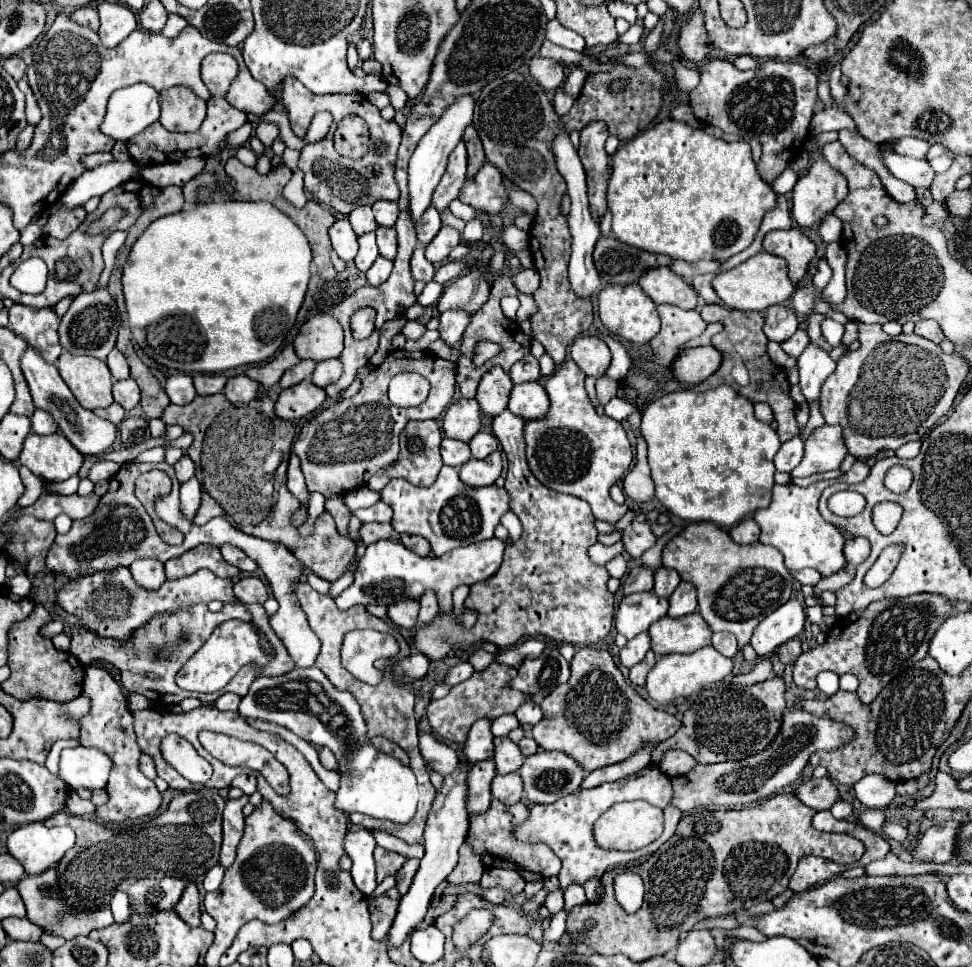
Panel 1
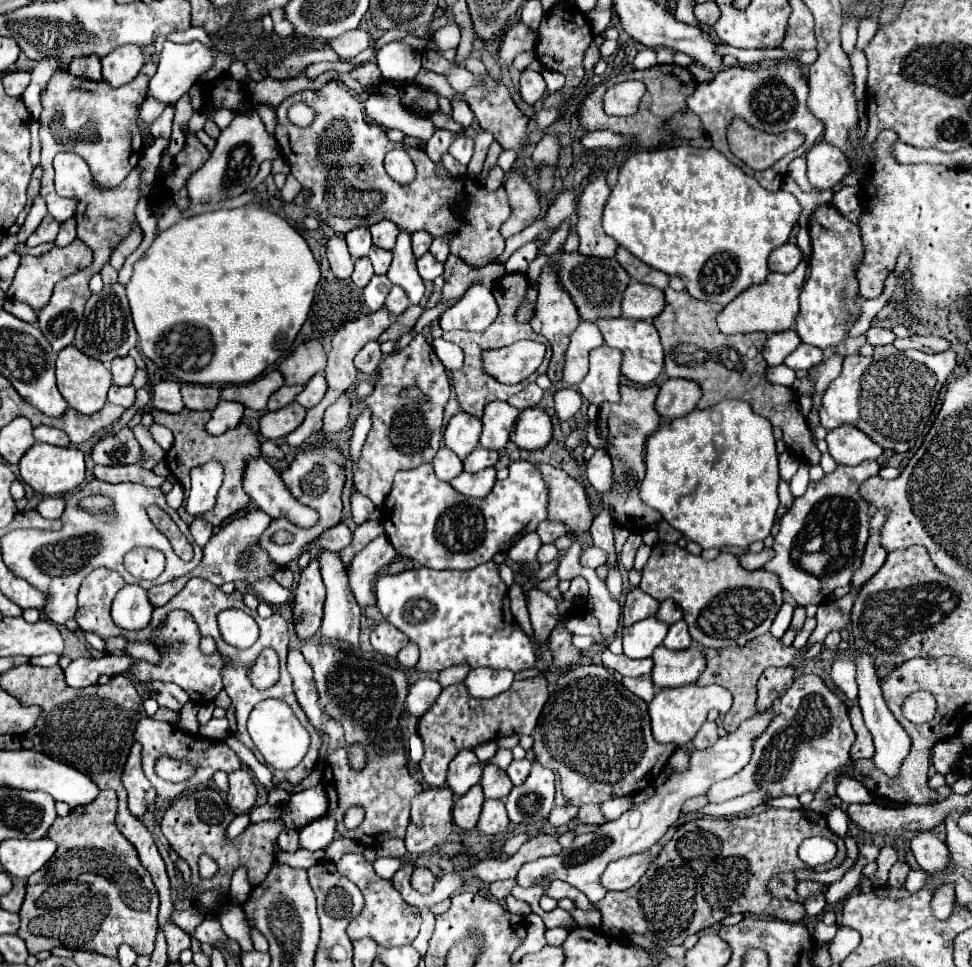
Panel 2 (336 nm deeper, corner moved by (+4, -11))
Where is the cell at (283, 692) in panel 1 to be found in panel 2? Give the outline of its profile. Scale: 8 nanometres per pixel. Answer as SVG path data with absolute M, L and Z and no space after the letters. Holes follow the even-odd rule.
M326 814L304 826L304 830L300 830L300 844L312 852L324 850L334 840L334 834L336 834L336 820Z

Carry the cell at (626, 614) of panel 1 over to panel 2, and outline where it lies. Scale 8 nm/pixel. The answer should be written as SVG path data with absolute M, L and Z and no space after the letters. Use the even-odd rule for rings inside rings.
M656 616L634 622L632 626L624 626L622 628L624 654L628 658L652 656L654 648L658 648L662 644L662 640L666 638L666 632L668 632L668 626L662 624Z

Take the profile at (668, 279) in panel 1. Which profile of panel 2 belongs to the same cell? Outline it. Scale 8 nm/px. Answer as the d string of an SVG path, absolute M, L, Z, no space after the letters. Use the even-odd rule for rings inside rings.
M632 282L626 292L624 292L624 300L622 300L622 316L624 318L632 318L632 320L646 320L650 322L654 316L658 316L658 312L662 312L664 308L664 292L648 286L648 284L640 284L640 282Z

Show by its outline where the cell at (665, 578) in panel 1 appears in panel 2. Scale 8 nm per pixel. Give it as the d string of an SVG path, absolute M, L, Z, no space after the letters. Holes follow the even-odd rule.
M662 600L656 618L666 624L674 624L674 622L682 620L682 608L678 608L678 604L674 600Z

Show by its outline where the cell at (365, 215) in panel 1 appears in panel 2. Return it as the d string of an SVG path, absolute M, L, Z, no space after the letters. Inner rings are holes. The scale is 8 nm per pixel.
M360 226L360 228L354 228L346 234L346 242L348 242L348 250L352 254L352 258L362 258L362 256L368 256L368 250L372 246L372 240L370 240L370 230Z

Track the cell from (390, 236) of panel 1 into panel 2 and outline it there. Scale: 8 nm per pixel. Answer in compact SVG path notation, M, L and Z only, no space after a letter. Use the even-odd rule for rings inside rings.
M372 246L368 258L372 260L376 274L386 274L388 272L388 266L392 262L392 252L390 250L382 250L378 246Z

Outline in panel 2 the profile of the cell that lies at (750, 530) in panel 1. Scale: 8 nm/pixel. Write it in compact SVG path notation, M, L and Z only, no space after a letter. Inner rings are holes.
M764 548L764 550L758 552L758 554L742 554L742 556L740 556L740 564L742 564L742 568L746 568L746 570L758 570L758 568L762 568L770 558L772 558L772 554Z

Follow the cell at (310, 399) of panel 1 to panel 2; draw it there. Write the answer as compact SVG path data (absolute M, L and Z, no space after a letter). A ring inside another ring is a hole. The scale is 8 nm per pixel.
M298 402L288 404L286 408L280 408L274 412L266 412L260 418L260 434L268 440L284 438L302 424L304 412L306 412L304 406L300 406Z

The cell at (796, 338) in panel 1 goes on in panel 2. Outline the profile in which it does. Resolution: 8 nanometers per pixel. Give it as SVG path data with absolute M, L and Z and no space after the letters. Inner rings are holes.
M800 344L790 356L786 356L784 364L792 370L810 370L822 362L822 350L810 344Z

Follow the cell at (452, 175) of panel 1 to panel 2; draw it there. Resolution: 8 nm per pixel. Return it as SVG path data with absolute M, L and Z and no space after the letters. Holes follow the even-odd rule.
M458 138L448 150L460 164L468 164L472 158L472 138Z

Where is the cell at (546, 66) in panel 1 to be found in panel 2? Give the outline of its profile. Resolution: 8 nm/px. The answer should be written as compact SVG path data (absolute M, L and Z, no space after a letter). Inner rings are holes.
M524 70L520 76L520 94L528 104L536 104L546 94L546 82L540 72Z

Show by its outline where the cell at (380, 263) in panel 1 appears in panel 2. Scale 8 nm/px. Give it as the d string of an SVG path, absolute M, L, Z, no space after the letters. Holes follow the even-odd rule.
M386 274L382 276L372 276L372 280L368 282L368 286L364 288L364 300L368 304L368 308L374 312L378 308L382 308L388 292L392 288L392 282L388 280Z

